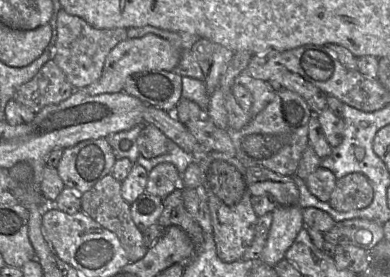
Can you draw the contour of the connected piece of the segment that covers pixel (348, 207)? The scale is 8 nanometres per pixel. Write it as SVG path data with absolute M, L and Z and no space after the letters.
M355 172L337 179L329 203L339 212L348 212L369 207L373 198L374 189L368 177Z

